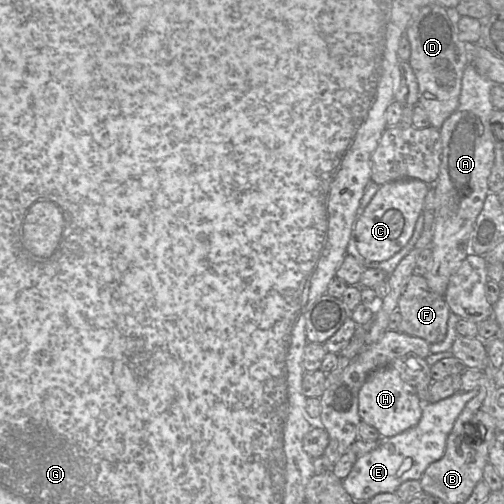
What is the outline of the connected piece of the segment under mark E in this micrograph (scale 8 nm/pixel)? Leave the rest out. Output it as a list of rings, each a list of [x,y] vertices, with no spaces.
[[[479,388],[469,392],[458,391],[436,403],[424,403],[421,419],[416,426],[384,439],[377,448],[357,459],[350,473],[342,480],[347,493],[356,503],[367,502],[380,493],[395,493],[407,480],[420,480],[427,467],[443,457],[455,421],[478,391]]]

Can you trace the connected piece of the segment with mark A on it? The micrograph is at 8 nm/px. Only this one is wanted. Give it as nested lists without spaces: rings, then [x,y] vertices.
[[[469,62],[462,76],[457,109],[440,128],[442,156],[438,178],[432,186],[437,197],[434,232],[431,242],[431,268],[424,275],[429,288],[444,296],[449,279],[471,253],[471,234],[484,201],[490,193],[488,177],[494,162],[494,136],[490,118],[494,111],[491,89],[496,84],[480,75]]]

